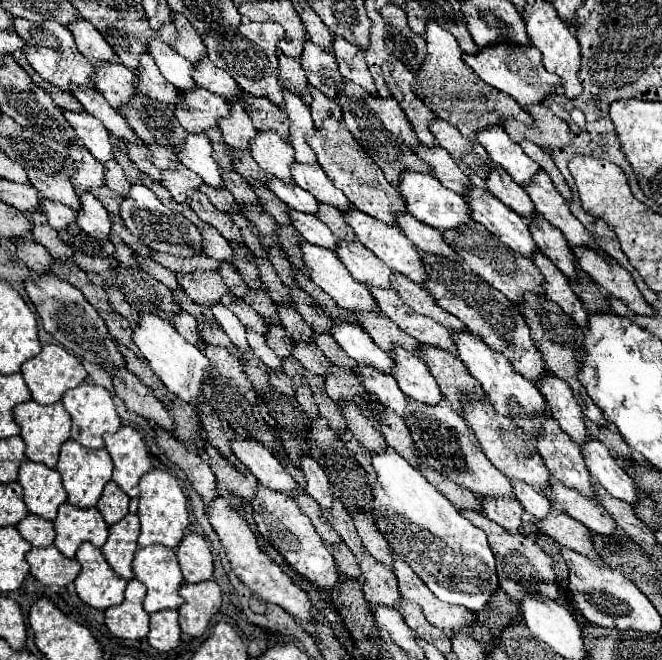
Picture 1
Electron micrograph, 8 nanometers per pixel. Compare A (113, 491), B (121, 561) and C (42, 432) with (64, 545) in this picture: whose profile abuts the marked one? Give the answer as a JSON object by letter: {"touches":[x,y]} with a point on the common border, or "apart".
{"A":{"touches":[102,515]},"B":{"touches":[106,537]},"C":"apart"}

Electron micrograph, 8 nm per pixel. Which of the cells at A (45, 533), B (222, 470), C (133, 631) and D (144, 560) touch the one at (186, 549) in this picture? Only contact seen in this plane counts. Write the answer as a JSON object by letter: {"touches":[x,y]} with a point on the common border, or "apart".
{"A":"apart","B":"apart","C":"apart","D":{"touches":[179,565]}}

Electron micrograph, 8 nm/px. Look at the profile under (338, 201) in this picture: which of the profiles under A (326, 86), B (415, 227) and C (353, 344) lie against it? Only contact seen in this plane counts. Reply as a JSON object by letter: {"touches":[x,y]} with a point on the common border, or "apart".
{"A":"apart","B":"apart","C":"apart"}

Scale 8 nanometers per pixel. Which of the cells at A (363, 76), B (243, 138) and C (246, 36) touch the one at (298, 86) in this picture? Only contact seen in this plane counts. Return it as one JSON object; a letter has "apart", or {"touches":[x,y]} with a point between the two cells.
{"A":"apart","B":"apart","C":{"touches":[279,72]}}

